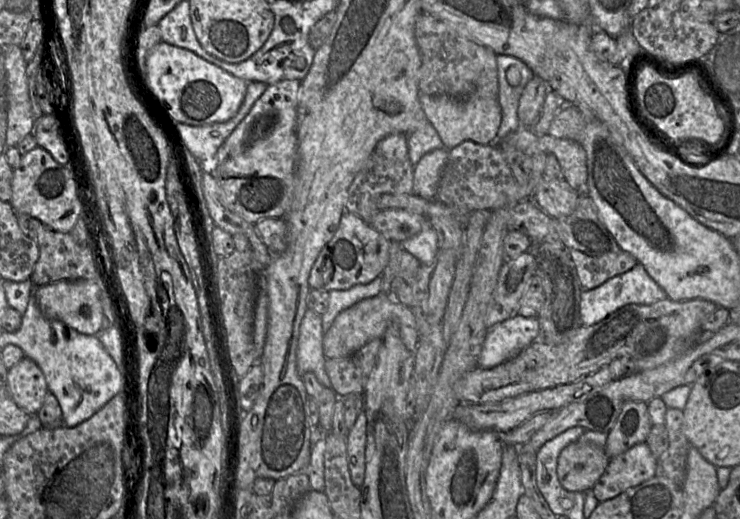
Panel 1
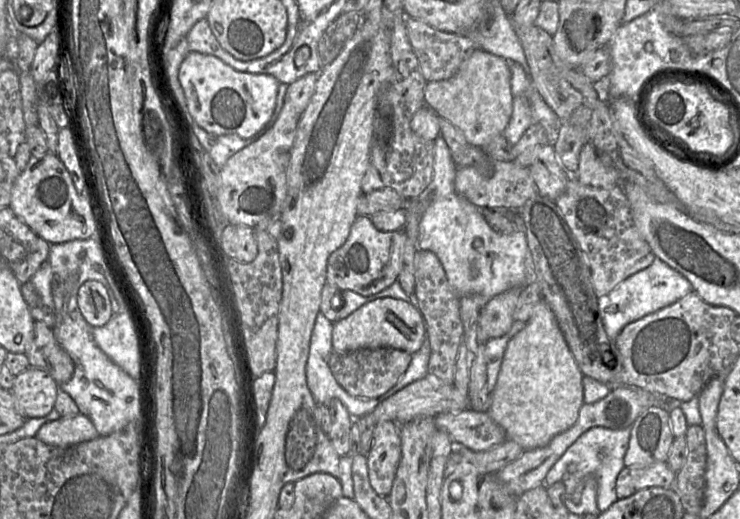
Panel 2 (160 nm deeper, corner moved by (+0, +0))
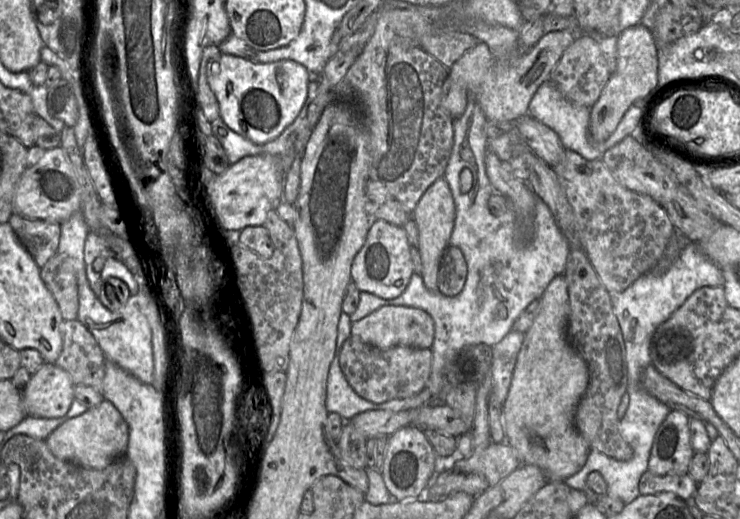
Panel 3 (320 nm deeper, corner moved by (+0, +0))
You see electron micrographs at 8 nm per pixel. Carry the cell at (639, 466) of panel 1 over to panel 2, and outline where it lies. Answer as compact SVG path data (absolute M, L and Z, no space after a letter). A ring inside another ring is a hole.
M655 462L644 468L624 467L616 479L615 490L618 499L627 498L639 490L662 487L672 488L676 472L667 462Z

